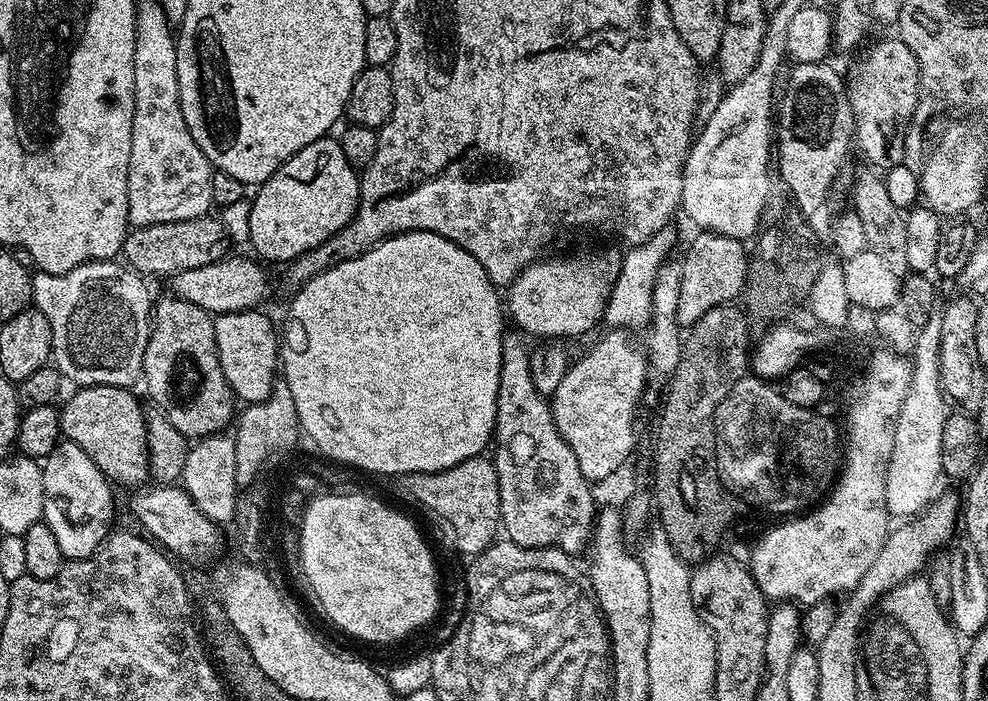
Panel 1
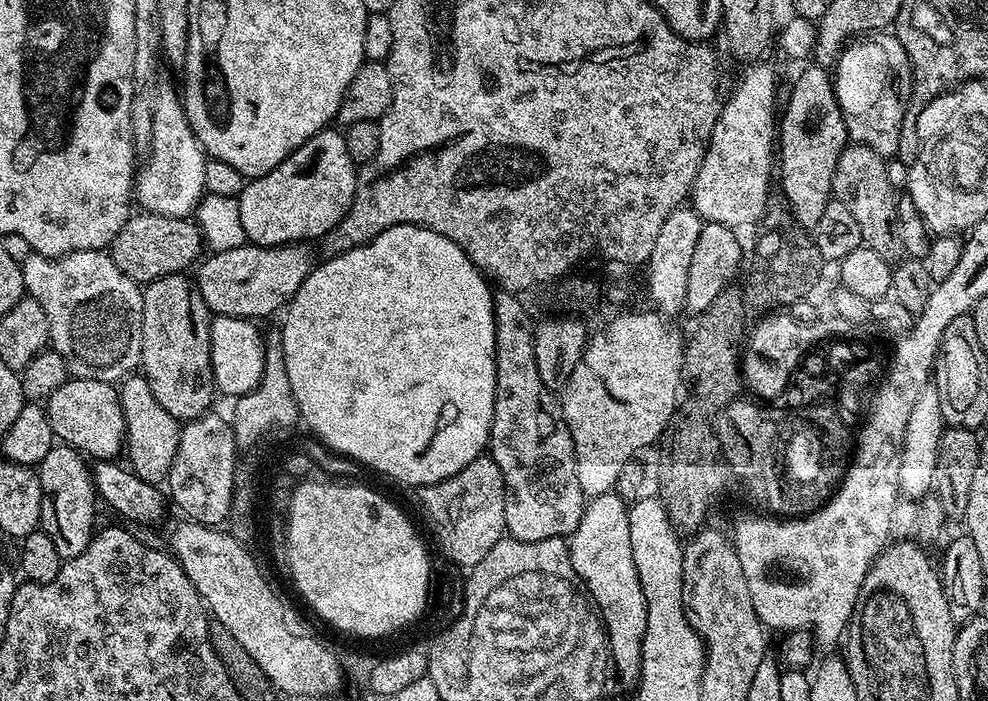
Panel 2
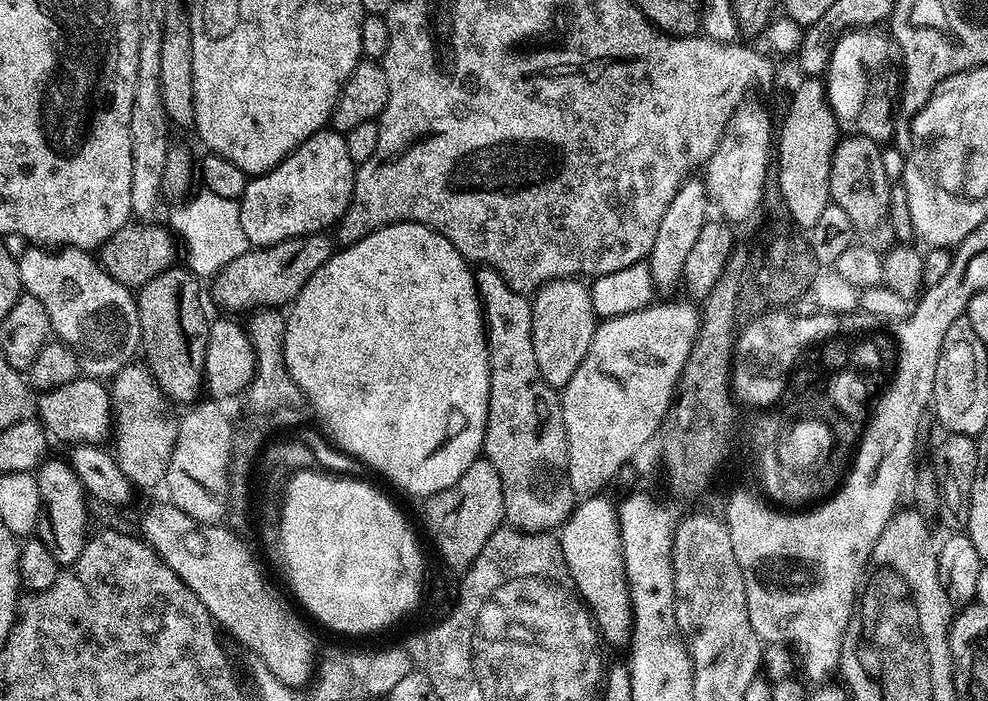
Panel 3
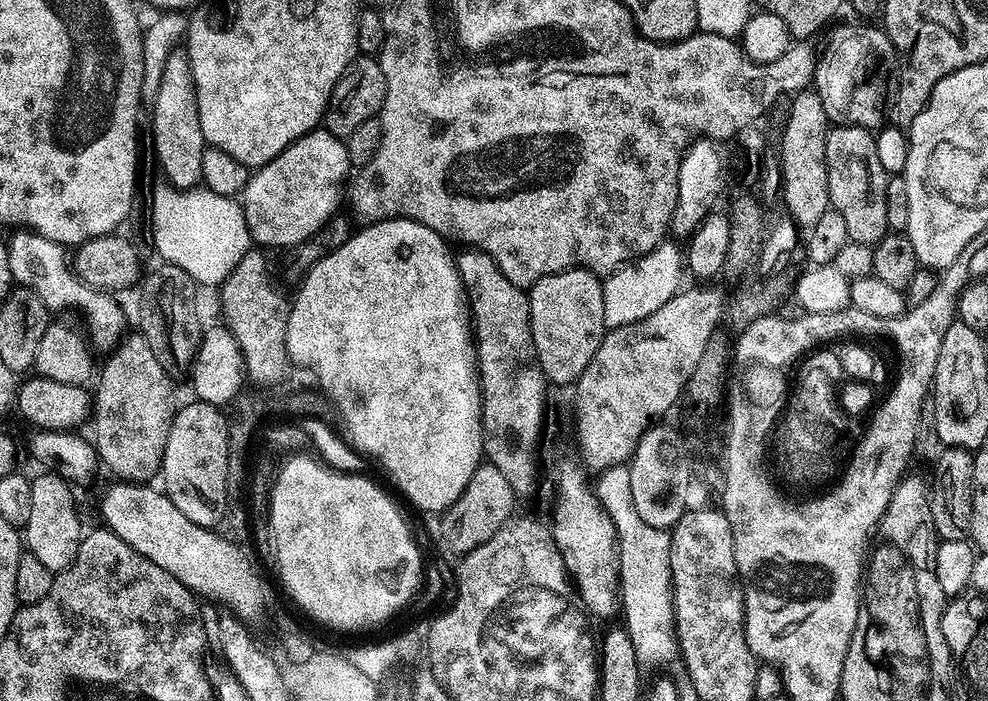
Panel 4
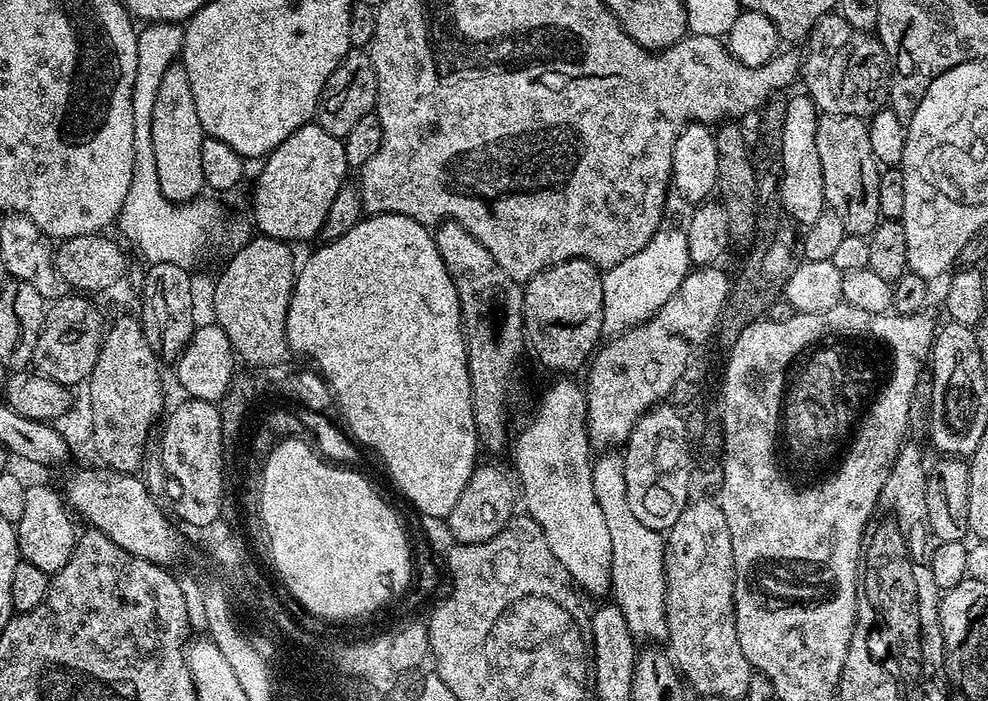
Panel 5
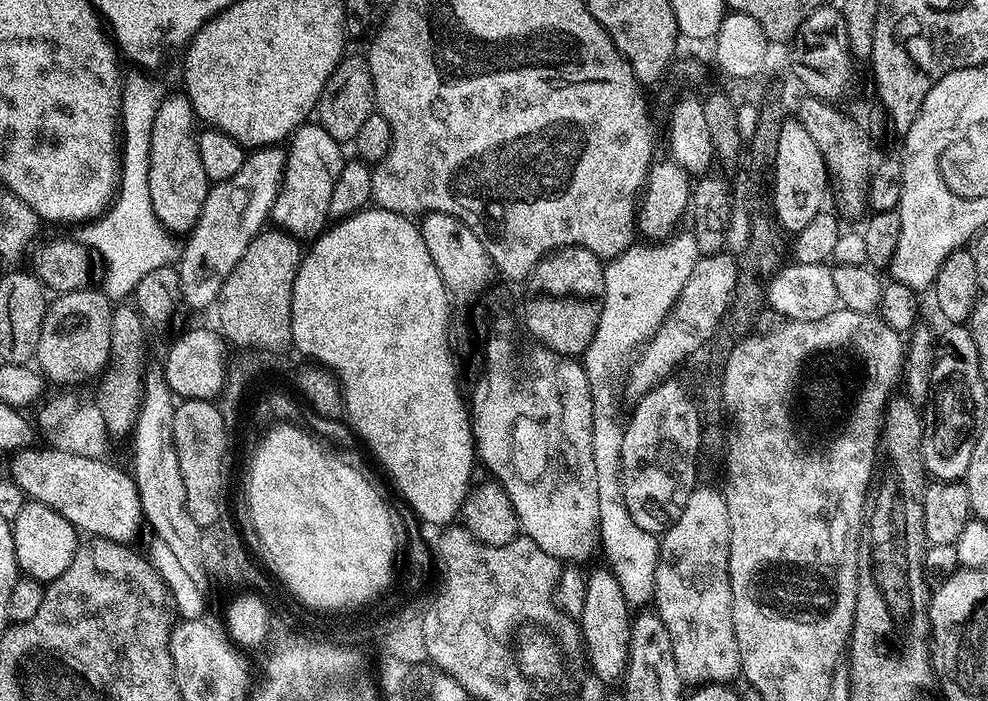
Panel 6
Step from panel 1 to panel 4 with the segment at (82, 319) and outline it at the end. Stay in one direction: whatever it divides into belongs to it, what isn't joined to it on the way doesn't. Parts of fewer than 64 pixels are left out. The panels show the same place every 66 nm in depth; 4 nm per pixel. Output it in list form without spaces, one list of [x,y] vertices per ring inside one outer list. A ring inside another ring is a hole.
[[[27,230],[13,231],[12,240],[7,241],[8,261],[10,274],[19,287],[30,288],[34,294],[53,313],[60,312],[63,308],[73,308],[80,312],[84,324],[88,327],[86,340],[97,352],[108,354],[126,336],[124,330],[124,308],[119,304],[113,293],[92,288],[91,285],[81,280],[76,275],[76,269],[70,263],[70,256],[66,253],[65,245],[54,242],[50,238],[42,238],[36,232]],[[96,348],[97,350],[96,350]]]

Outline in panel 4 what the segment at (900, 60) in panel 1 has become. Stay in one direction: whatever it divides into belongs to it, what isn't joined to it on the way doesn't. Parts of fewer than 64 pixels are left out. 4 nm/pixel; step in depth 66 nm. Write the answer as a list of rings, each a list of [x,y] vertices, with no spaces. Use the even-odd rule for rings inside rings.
[[[880,26],[852,28],[849,32],[835,28],[827,33],[828,45],[819,53],[814,90],[822,98],[822,106],[833,125],[879,129],[886,120],[886,101],[890,96],[888,75],[891,72],[893,75],[898,60],[896,47]]]

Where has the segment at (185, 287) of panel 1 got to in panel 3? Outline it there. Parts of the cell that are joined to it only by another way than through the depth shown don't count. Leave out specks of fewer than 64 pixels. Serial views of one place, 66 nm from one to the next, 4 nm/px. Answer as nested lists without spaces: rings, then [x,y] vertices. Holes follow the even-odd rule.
[[[327,231],[315,232],[313,236],[295,236],[271,244],[268,248],[253,247],[216,273],[214,277],[216,300],[222,307],[229,308],[232,312],[240,312],[243,308],[279,309],[281,306],[291,305],[302,290],[302,286],[310,282],[314,270],[322,267],[336,251],[337,241]]]

